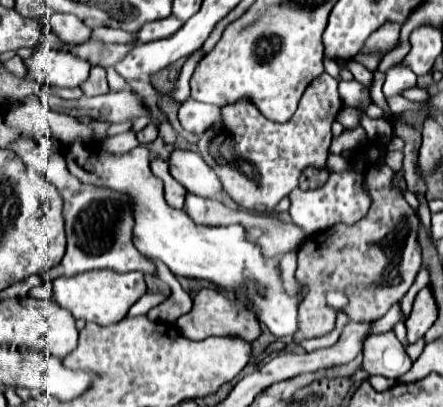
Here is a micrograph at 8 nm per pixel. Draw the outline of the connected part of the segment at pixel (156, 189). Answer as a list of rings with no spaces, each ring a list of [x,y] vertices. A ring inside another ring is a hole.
[[[78,117],[80,123],[88,125],[96,137],[96,141],[78,139],[74,143],[62,145],[62,155],[66,159],[68,171],[86,185],[106,187],[118,193],[126,193],[132,201],[132,215],[134,215],[134,229],[132,229],[132,243],[134,247],[150,257],[160,259],[174,275],[192,277],[192,279],[208,279],[214,281],[218,287],[236,293],[242,285],[248,287],[248,299],[254,307],[260,309],[260,323],[264,323],[276,337],[292,337],[296,333],[296,317],[298,317],[298,301],[288,297],[282,289],[282,279],[278,271],[278,259],[264,259],[258,251],[258,245],[246,241],[244,229],[240,225],[228,227],[206,227],[196,225],[184,209],[174,209],[164,201],[162,195],[162,181],[152,175],[150,171],[150,151],[146,145],[138,145],[128,153],[114,155],[102,151],[102,141],[108,137],[110,123],[96,121],[92,117]],[[266,287],[266,295],[260,297],[258,289]]]

